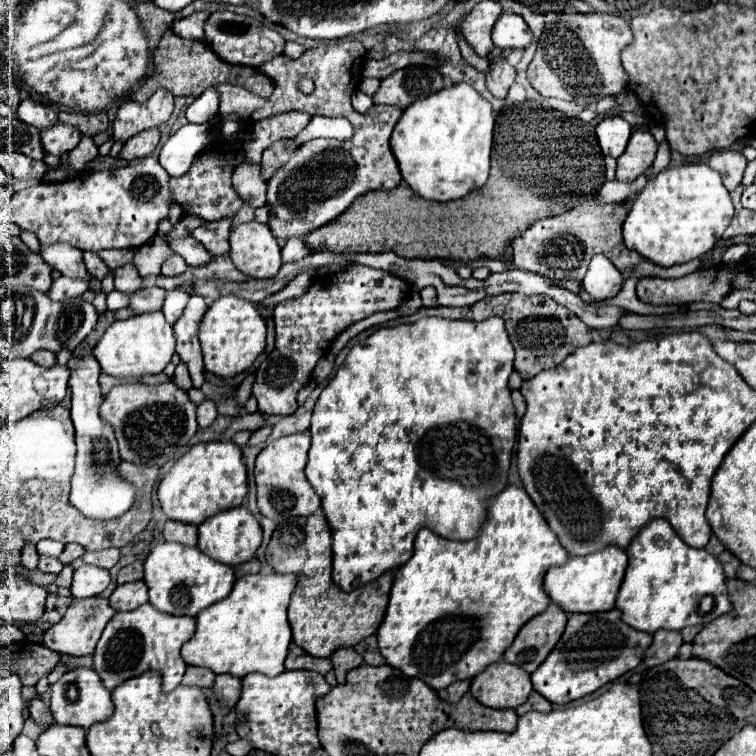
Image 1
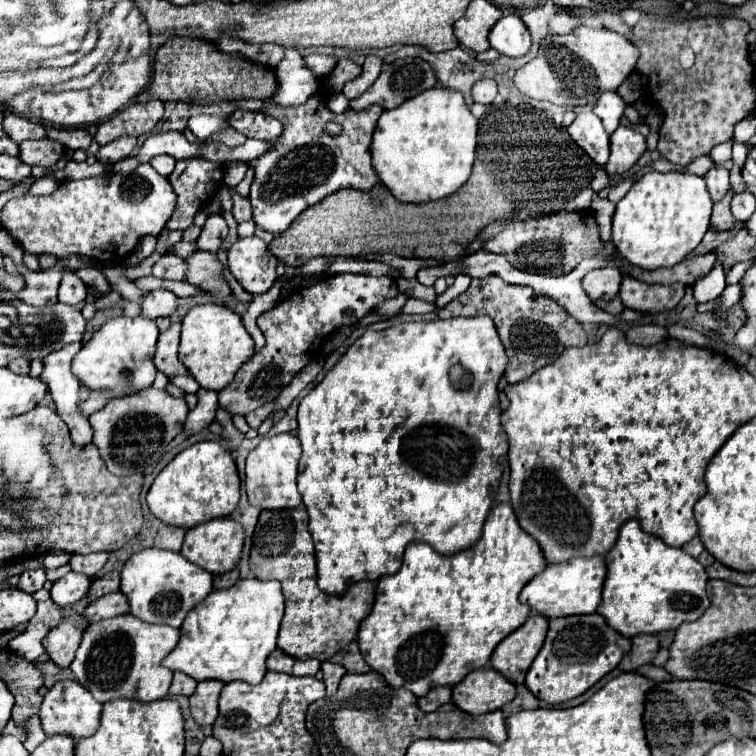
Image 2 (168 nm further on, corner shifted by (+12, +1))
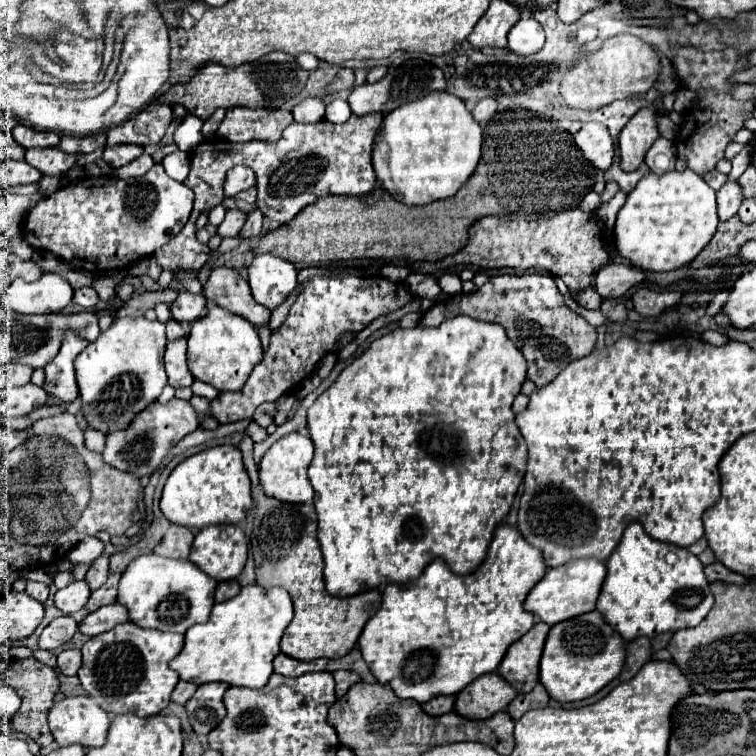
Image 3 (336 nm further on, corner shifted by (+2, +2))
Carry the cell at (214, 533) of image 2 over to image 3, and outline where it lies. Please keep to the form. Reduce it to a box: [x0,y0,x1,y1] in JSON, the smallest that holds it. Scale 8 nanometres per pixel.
[188,525,248,581]

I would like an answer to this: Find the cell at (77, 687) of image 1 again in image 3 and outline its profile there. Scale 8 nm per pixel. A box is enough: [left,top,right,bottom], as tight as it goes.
[48,695,110,749]

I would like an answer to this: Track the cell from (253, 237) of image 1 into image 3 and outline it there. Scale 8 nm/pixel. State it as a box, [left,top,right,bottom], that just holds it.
[248,253,298,311]

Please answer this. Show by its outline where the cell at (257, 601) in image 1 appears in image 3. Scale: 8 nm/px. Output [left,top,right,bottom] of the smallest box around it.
[170,585,292,689]

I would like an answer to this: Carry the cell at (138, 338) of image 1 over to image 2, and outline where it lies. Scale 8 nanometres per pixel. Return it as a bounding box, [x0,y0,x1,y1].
[72,316,158,396]

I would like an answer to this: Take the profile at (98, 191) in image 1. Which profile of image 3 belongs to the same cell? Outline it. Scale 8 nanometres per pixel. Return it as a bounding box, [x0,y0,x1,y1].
[24,165,194,271]

